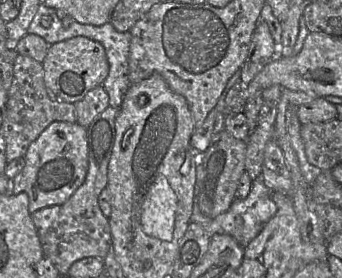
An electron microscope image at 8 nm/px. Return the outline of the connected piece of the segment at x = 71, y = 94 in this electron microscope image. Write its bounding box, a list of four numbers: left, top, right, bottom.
[42,36,109,104]

